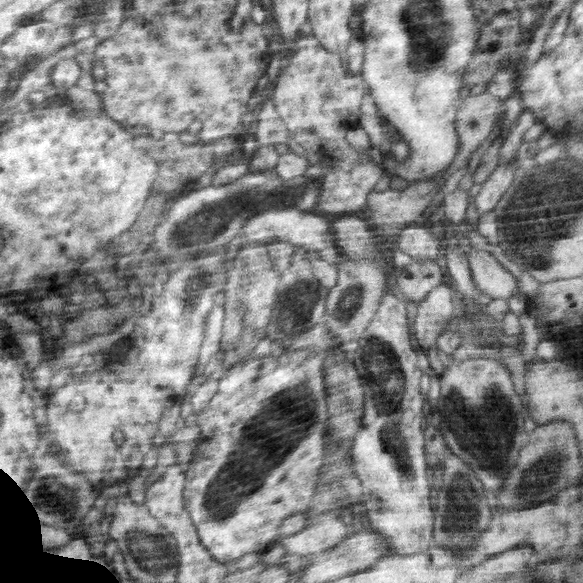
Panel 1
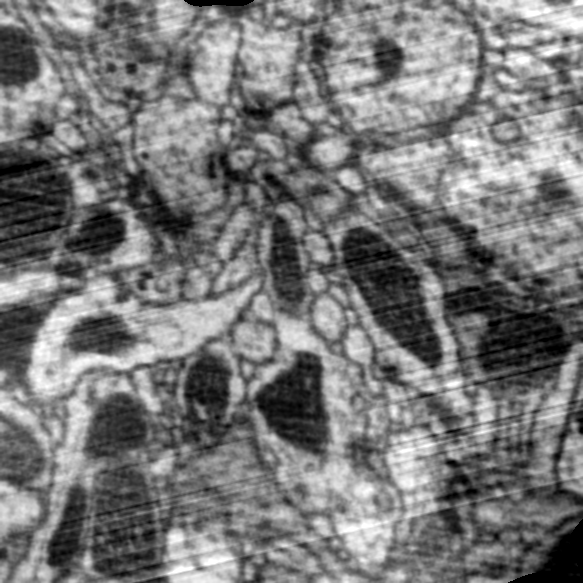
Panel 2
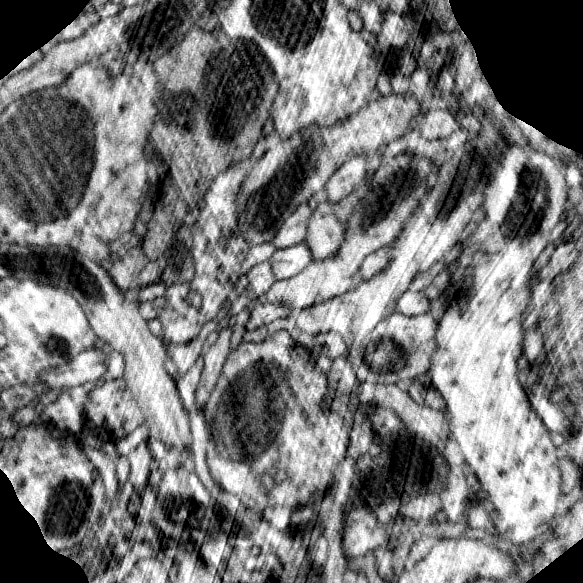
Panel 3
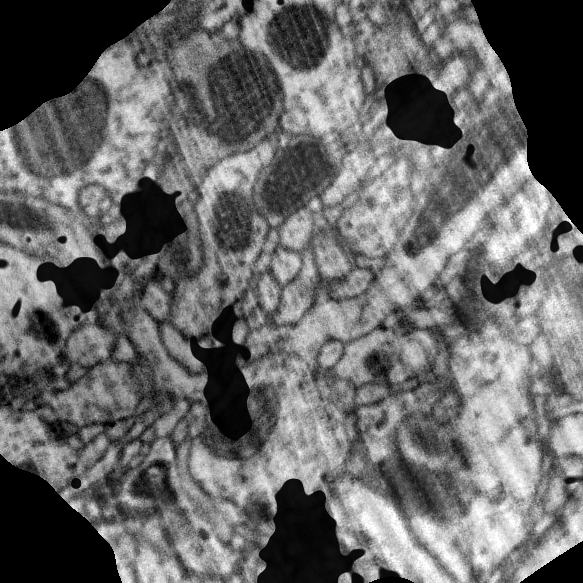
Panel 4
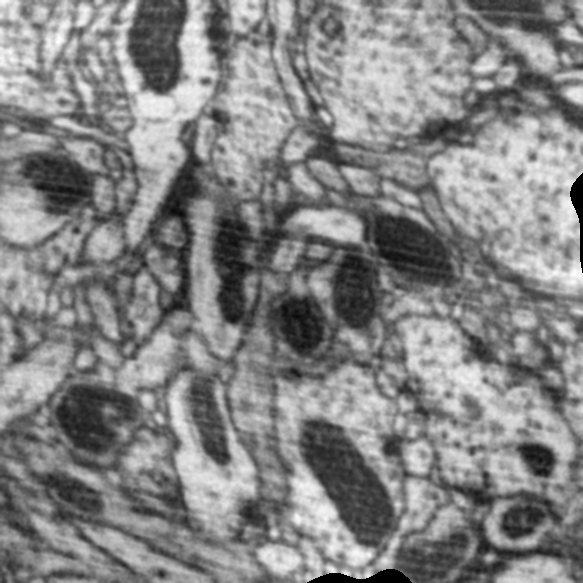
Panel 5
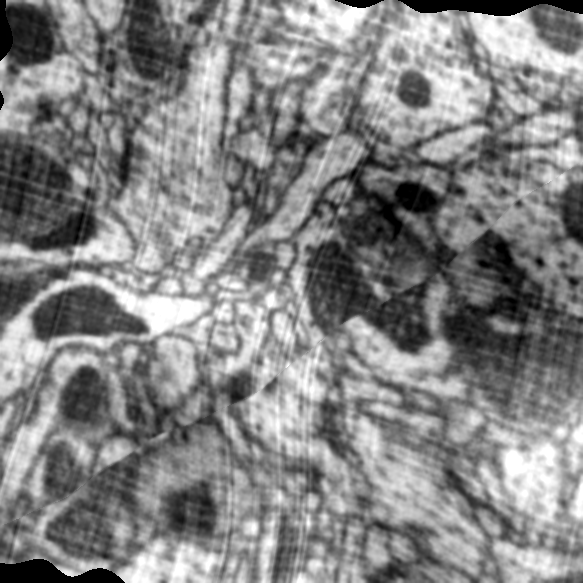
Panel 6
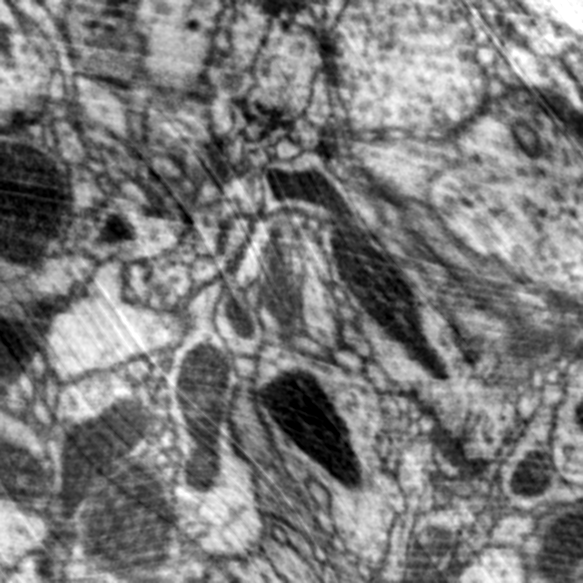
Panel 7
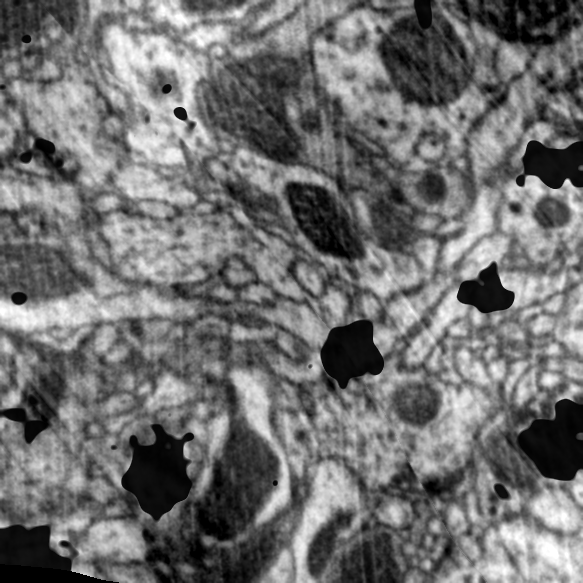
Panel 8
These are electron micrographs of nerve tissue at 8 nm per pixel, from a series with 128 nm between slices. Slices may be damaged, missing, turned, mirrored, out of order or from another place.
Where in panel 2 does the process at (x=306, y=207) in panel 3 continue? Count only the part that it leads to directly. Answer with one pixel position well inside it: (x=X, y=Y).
(x=327, y=313)

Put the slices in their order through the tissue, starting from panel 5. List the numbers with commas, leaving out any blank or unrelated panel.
5, 1, 7, 2, 6, 8, 4, 3

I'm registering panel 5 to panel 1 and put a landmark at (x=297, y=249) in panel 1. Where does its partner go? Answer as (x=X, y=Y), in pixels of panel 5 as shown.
(x=298, y=252)

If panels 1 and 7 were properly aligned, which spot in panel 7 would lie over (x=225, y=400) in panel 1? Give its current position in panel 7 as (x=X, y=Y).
(x=365, y=401)

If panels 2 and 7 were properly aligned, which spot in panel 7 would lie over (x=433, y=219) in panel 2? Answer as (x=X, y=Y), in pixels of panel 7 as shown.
(x=436, y=225)

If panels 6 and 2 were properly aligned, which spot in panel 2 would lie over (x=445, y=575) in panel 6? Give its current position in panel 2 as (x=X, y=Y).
(x=461, y=566)

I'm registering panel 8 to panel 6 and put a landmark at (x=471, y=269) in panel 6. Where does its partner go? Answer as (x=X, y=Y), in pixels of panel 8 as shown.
(x=341, y=158)

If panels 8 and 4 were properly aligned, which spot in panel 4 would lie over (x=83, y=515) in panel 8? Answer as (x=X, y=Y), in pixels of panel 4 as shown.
(x=580, y=402)

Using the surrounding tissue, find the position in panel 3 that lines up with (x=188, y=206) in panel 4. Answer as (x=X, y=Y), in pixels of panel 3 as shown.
(x=184, y=232)

